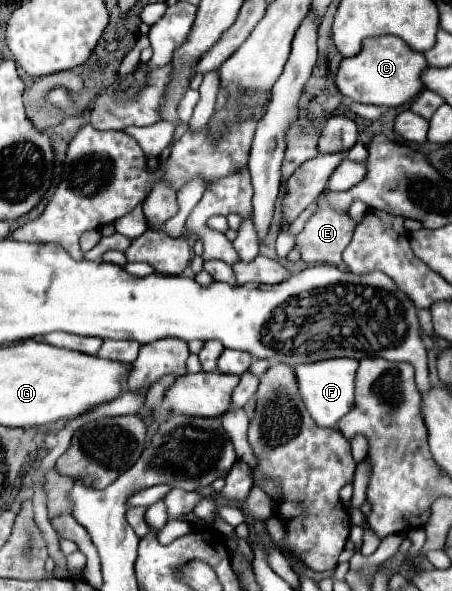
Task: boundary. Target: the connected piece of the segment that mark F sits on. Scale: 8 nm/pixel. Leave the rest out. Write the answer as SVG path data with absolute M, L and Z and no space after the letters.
M330 358L326 362L308 362L302 366L294 366L300 398L318 426L336 428L339 420L352 408L356 368L358 362L354 362L352 358Z

